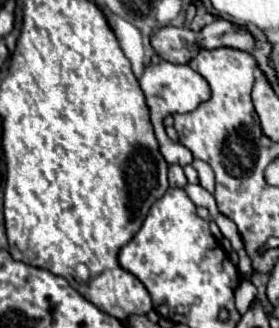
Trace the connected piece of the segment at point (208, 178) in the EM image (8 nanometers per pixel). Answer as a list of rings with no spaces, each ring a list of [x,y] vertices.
[[[198,159],[193,160],[192,166],[196,168],[198,172],[200,185],[213,195],[216,182],[211,167],[207,163]]]

